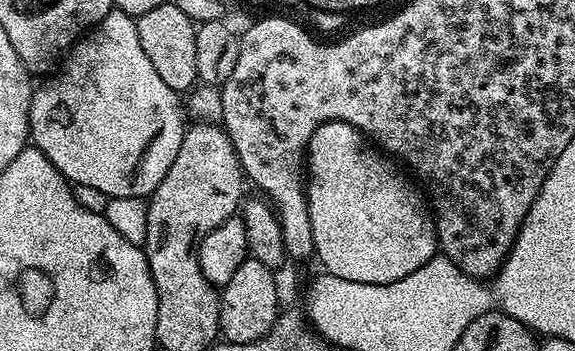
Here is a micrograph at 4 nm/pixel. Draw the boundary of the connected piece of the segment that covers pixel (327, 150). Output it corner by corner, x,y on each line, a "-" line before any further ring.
332,120
321,124
311,134
307,145
307,195
309,198
309,234
311,248
321,259
321,264
326,273
335,278
347,278
347,282
359,282
360,284
390,284
399,278
407,278
411,270
419,270
419,266
427,263
432,256
438,255
437,225
435,217
427,203
426,197
419,191
418,185
408,175
401,176
402,169
386,153
378,150
355,126
351,126
342,120

